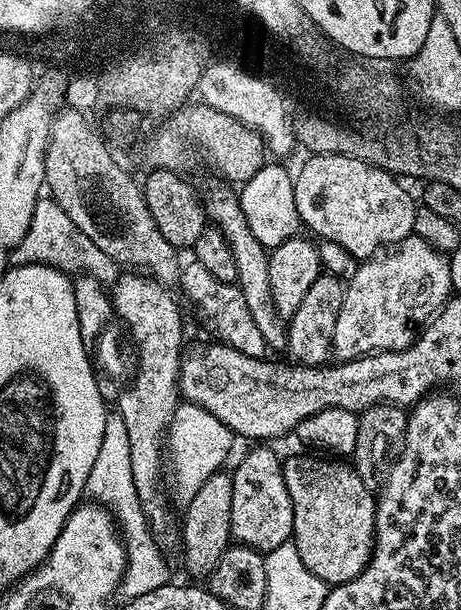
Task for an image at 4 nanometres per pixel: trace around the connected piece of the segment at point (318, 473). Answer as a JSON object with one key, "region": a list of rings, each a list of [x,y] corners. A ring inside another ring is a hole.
{"region":[[[285,456],[281,469],[287,482],[287,492],[291,494],[293,506],[293,535],[291,542],[299,550],[299,558],[307,570],[318,576],[324,584],[334,585],[351,582],[358,576],[373,556],[373,536],[375,518],[377,517],[377,502],[375,492],[365,485],[360,471],[352,463],[340,464],[337,458],[320,460],[317,456]]]}

